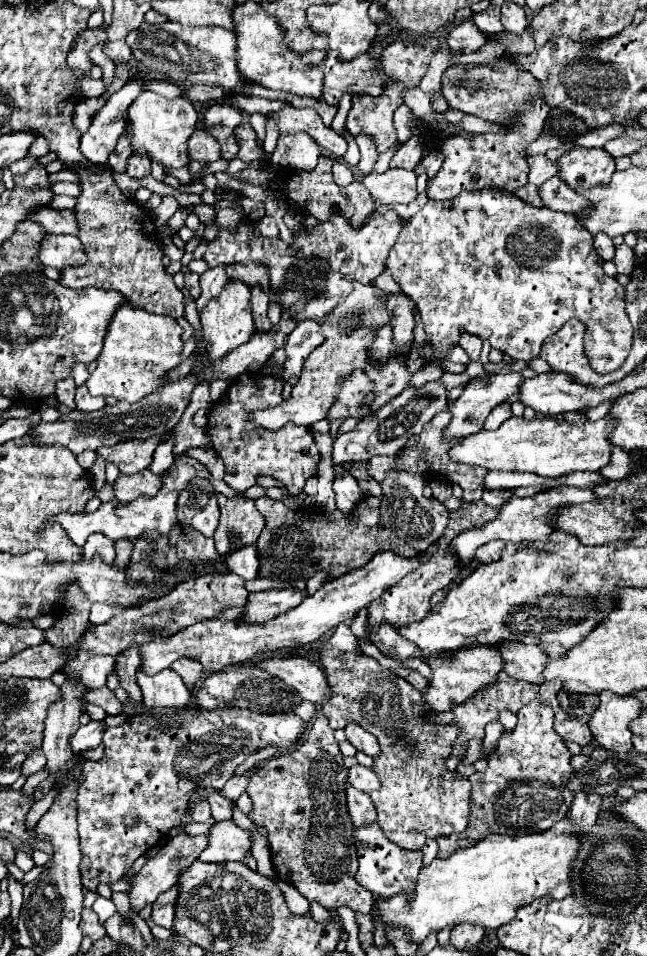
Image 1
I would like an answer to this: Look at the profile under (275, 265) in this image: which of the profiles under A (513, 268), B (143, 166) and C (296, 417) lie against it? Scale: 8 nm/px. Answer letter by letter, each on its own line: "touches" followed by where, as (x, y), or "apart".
A: touches (392, 246)
B: apart
C: touches (345, 297)

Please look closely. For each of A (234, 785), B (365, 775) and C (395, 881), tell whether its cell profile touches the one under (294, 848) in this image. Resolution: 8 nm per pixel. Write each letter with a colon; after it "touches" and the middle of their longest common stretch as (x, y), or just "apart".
A: touches (248, 783)
B: touches (347, 776)
C: touches (358, 866)

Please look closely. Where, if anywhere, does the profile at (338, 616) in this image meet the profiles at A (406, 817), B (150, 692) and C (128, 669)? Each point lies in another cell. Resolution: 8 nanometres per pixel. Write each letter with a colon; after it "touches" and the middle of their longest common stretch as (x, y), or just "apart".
A: touches (336, 626)
B: touches (152, 674)
C: touches (140, 655)

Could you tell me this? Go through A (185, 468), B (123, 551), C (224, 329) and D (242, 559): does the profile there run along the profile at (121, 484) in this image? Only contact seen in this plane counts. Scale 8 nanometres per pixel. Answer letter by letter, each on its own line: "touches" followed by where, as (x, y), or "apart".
A: touches (141, 495)
B: apart
C: apart
D: apart

